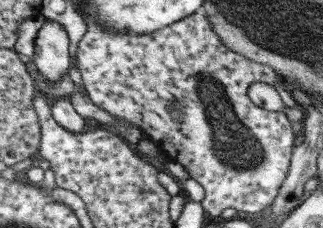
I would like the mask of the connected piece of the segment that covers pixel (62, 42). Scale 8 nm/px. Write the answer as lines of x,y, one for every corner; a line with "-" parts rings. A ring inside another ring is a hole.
47,20
36,39
35,66
48,83
56,85
70,70
71,38
66,26
57,20

